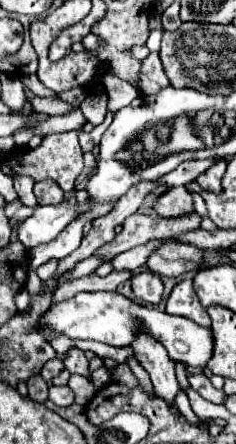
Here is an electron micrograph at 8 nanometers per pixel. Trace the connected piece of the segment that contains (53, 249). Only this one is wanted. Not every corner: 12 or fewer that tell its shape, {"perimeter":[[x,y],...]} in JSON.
{"perimeter":[[100,205],[70,223],[54,241],[30,251],[30,269],[48,259],[64,259],[84,236],[83,227],[108,214]]}

